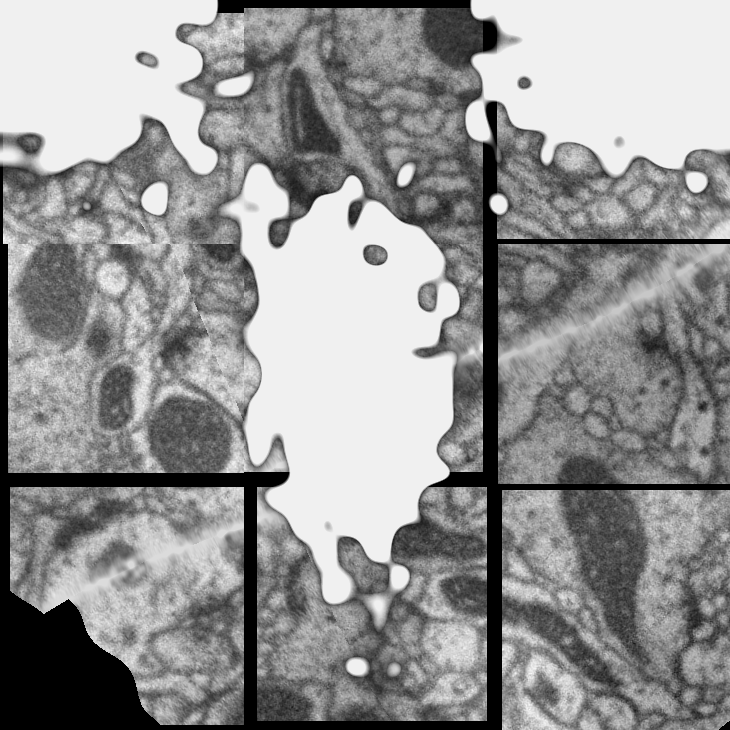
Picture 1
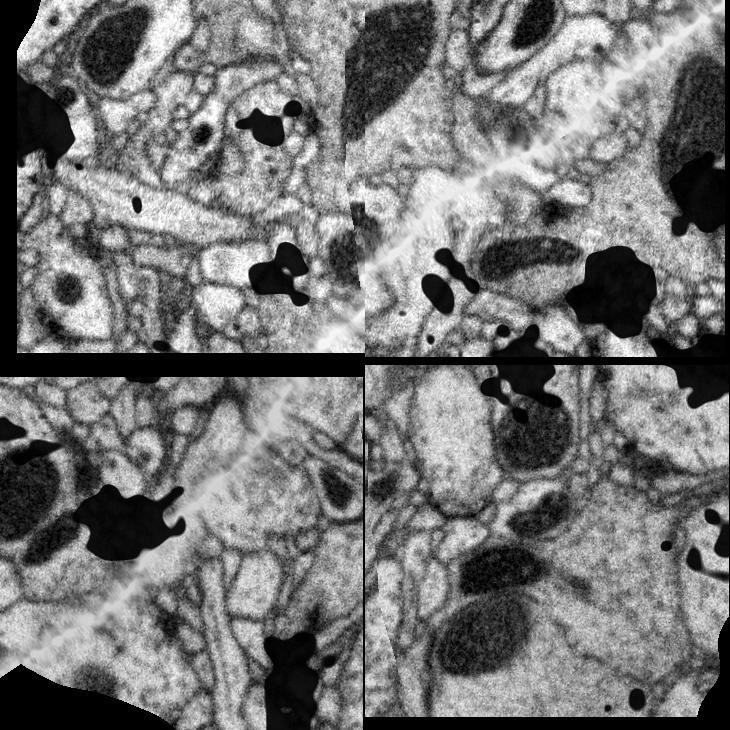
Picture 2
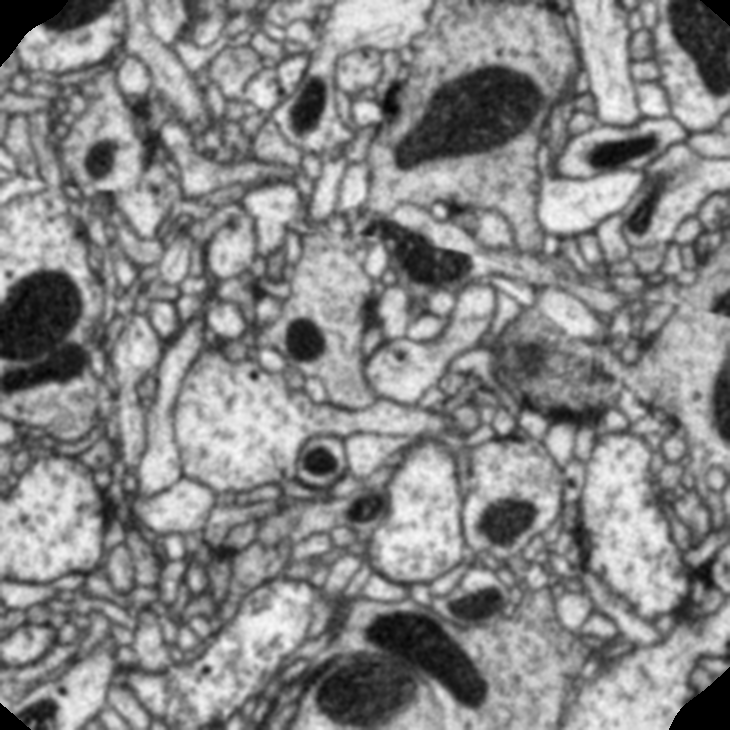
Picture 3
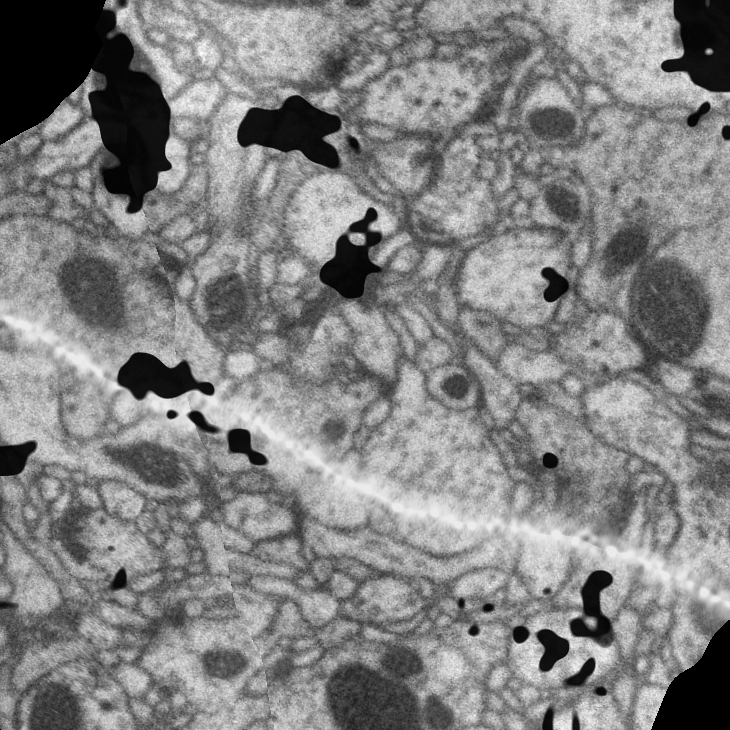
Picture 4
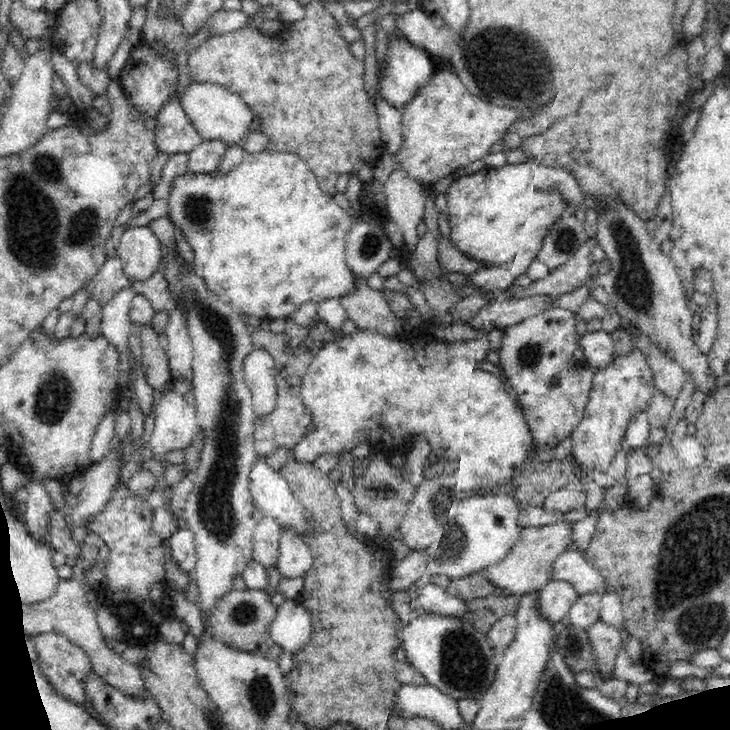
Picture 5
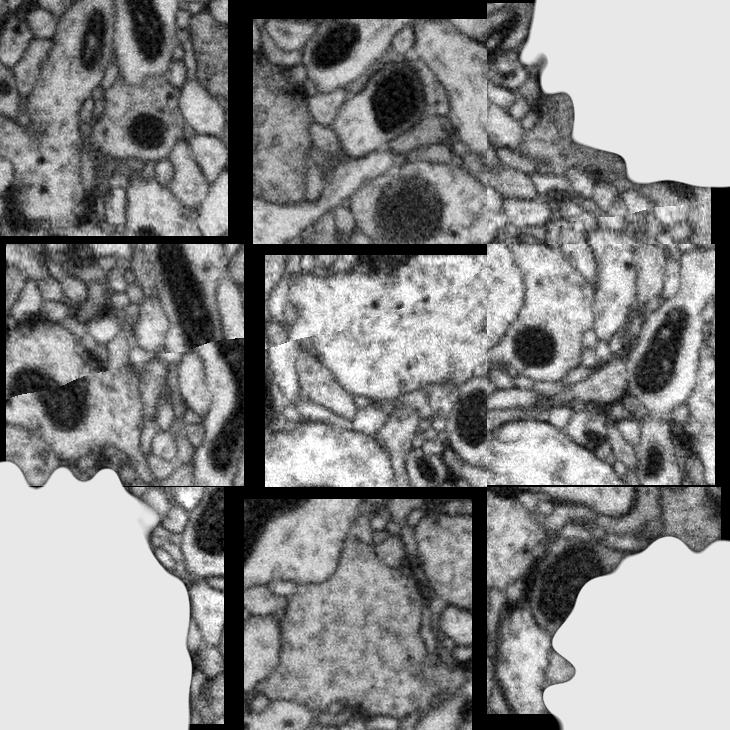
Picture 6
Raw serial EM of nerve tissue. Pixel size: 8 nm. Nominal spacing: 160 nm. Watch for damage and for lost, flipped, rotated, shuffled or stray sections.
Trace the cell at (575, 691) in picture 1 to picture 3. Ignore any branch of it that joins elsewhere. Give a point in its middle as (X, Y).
(607, 148)

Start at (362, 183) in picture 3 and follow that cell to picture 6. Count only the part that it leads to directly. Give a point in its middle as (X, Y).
(211, 156)

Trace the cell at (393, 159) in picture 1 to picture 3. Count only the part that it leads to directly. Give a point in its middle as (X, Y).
(163, 316)

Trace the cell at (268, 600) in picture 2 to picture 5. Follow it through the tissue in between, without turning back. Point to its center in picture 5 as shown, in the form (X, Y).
(217, 112)

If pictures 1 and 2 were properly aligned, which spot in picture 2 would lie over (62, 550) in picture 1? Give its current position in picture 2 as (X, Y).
(686, 488)

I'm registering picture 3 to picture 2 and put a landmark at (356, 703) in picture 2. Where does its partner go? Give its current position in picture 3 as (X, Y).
(237, 653)

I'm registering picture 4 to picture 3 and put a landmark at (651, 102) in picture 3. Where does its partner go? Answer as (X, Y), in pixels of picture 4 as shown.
(56, 119)

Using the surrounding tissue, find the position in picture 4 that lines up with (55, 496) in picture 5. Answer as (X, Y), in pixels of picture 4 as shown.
(137, 635)

